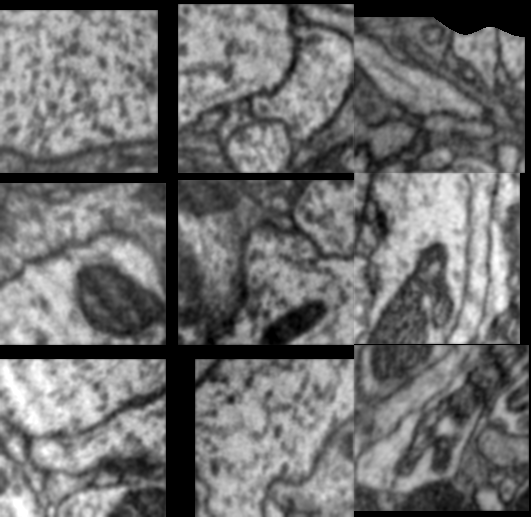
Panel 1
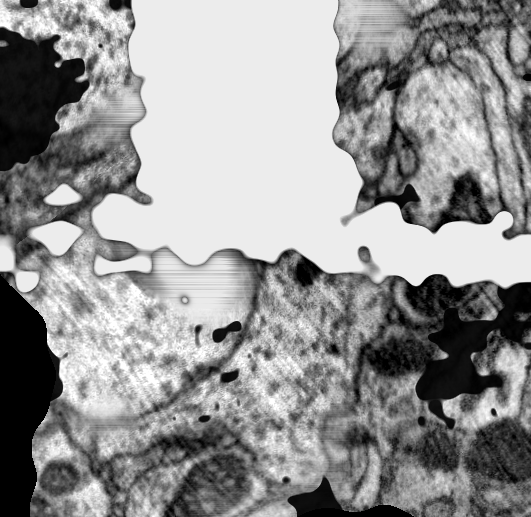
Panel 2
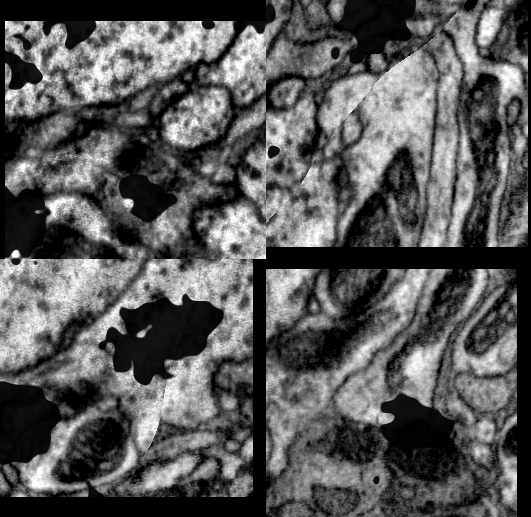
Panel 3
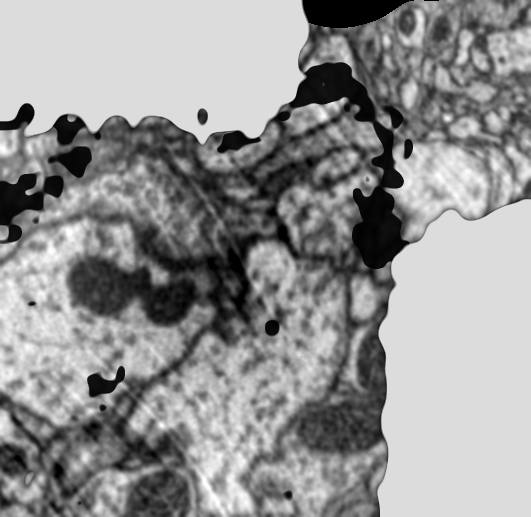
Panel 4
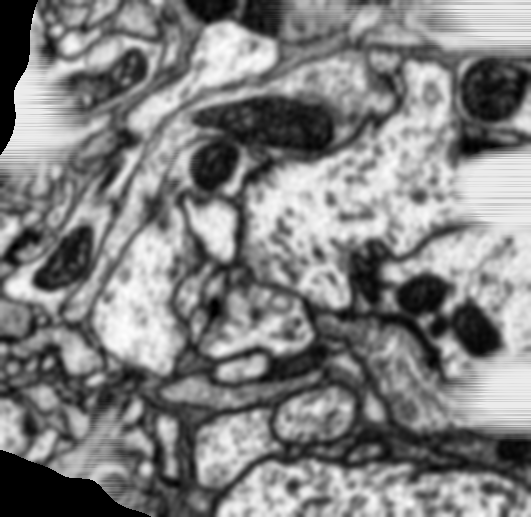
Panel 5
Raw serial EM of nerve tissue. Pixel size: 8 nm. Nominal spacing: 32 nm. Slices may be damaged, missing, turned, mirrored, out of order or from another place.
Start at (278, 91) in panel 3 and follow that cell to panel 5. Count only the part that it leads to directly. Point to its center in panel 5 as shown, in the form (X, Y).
(240, 369)

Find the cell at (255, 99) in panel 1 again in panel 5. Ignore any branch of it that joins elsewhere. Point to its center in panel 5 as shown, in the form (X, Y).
(223, 448)

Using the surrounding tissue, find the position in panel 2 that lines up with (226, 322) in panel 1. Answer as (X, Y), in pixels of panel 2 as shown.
(257, 266)

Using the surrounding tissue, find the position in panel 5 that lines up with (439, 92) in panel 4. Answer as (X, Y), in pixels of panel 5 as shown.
(93, 407)

